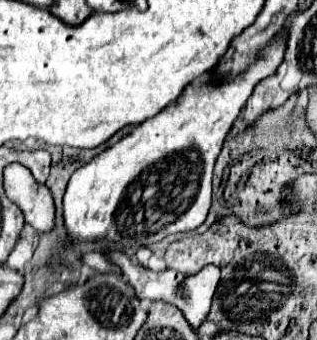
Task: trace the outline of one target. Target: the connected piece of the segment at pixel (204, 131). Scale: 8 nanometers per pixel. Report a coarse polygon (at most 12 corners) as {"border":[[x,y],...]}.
{"border":[[287,28],[75,170],[75,240],[123,248],[205,222],[213,164]]}

